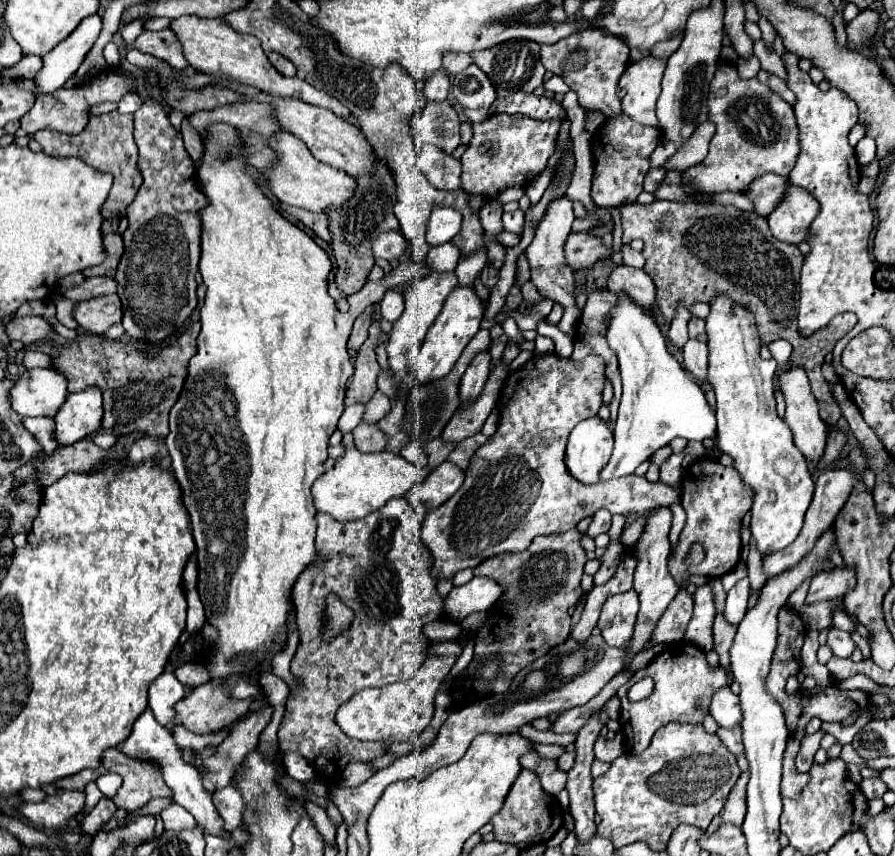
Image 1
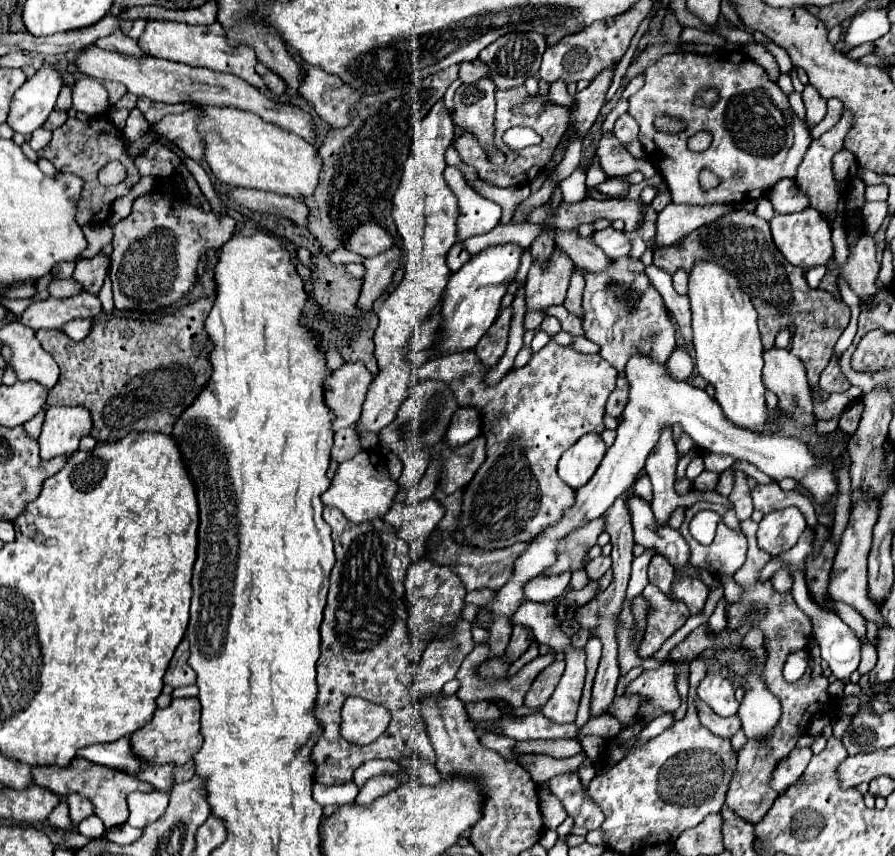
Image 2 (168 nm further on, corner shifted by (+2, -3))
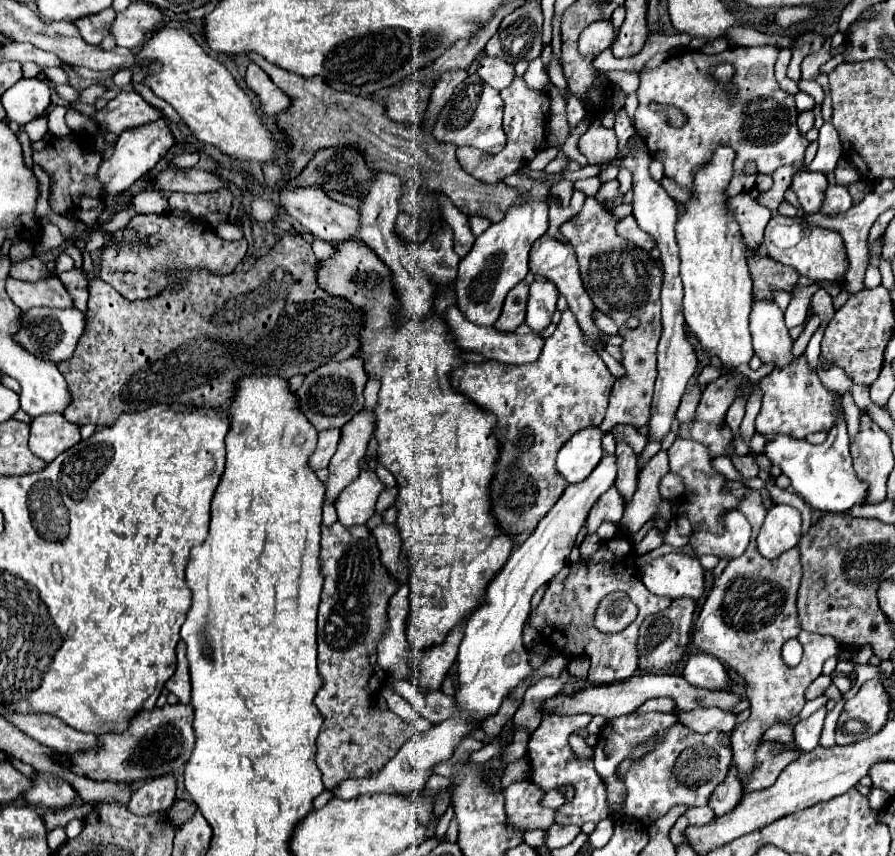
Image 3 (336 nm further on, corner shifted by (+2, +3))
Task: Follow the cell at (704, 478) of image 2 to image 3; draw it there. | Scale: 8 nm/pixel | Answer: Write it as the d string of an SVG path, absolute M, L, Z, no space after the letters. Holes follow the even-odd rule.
M727 480L727 482L729 482L729 494L741 498L741 506L737 506L737 510L741 510L749 520L753 534L745 554L731 560L723 570L721 578L715 580L715 586L711 588L701 608L701 614L695 622L691 642L697 650L725 662L731 670L735 670L743 678L747 686L751 716L731 734L733 760L739 778L745 784L755 764L755 752L757 752L755 748L761 742L765 730L771 728L773 724L785 724L787 720L795 718L801 712L801 708L805 706L807 686L817 676L821 676L825 660L837 654L839 644L835 644L833 638L829 636L801 632L801 622L797 618L797 606L795 606L797 590L801 582L799 550L793 548L775 560L767 560L765 556L761 556L755 544L757 526L763 524L763 516L767 514L767 510L761 504L761 496L757 490L747 494L741 482L735 480ZM789 638L799 638L805 648L803 660L795 668L785 666L781 658L781 646Z

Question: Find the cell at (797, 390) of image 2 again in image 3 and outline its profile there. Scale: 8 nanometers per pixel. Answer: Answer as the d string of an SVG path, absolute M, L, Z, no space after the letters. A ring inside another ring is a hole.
M755 300L749 328L753 336L753 350L763 364L773 364L775 368L781 368L797 360L797 356L791 352L793 340L783 322L783 312L775 302Z

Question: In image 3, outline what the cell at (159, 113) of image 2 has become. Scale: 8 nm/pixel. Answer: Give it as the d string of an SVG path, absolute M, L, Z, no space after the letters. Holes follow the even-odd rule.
M119 92L103 110L95 112L99 126L107 128L113 134L121 134L127 128L141 126L161 118L161 110L151 106L139 92Z

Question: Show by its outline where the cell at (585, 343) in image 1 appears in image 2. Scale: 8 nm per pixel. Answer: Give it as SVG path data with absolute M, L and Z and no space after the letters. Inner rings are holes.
M637 258L611 260L607 270L587 272L585 282L587 286L583 292L583 310L585 310L583 328L587 332L587 338L601 346L601 356L619 372L617 388L613 390L607 402L607 414L619 418L629 400L629 382L625 376L625 364L635 352L641 352L645 356L651 356L655 362L665 364L667 356L673 352L675 346L675 326L669 318L661 294L649 282L645 266Z

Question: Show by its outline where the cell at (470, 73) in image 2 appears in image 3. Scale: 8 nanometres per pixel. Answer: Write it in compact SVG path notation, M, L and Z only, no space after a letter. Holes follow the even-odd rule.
M483 56L479 58L479 66L477 66L477 76L487 82L489 86L503 90L511 84L511 80L515 78L515 70L509 62L505 62L503 58L489 58Z

